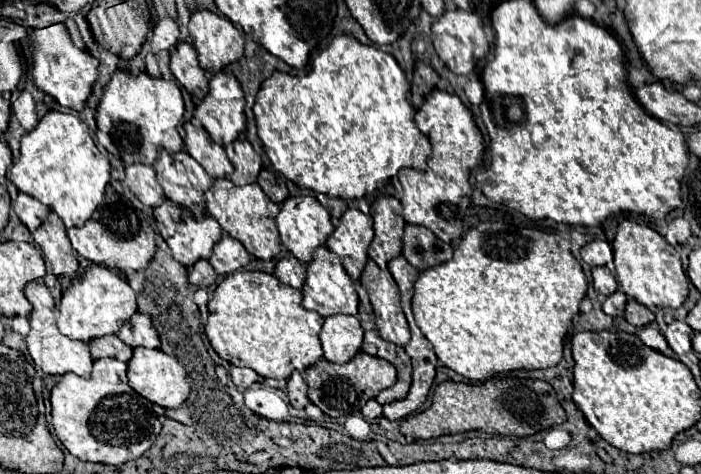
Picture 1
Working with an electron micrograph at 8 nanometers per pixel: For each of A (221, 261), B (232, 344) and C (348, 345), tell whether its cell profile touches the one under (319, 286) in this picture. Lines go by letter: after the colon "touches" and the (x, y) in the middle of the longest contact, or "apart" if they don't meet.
A: apart
B: touches (309, 308)
C: touches (341, 313)

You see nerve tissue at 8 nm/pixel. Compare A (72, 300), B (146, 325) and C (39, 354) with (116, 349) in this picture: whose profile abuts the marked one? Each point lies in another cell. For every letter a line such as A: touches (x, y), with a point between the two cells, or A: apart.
A: touches (101, 336)
B: touches (123, 342)
C: touches (89, 352)

